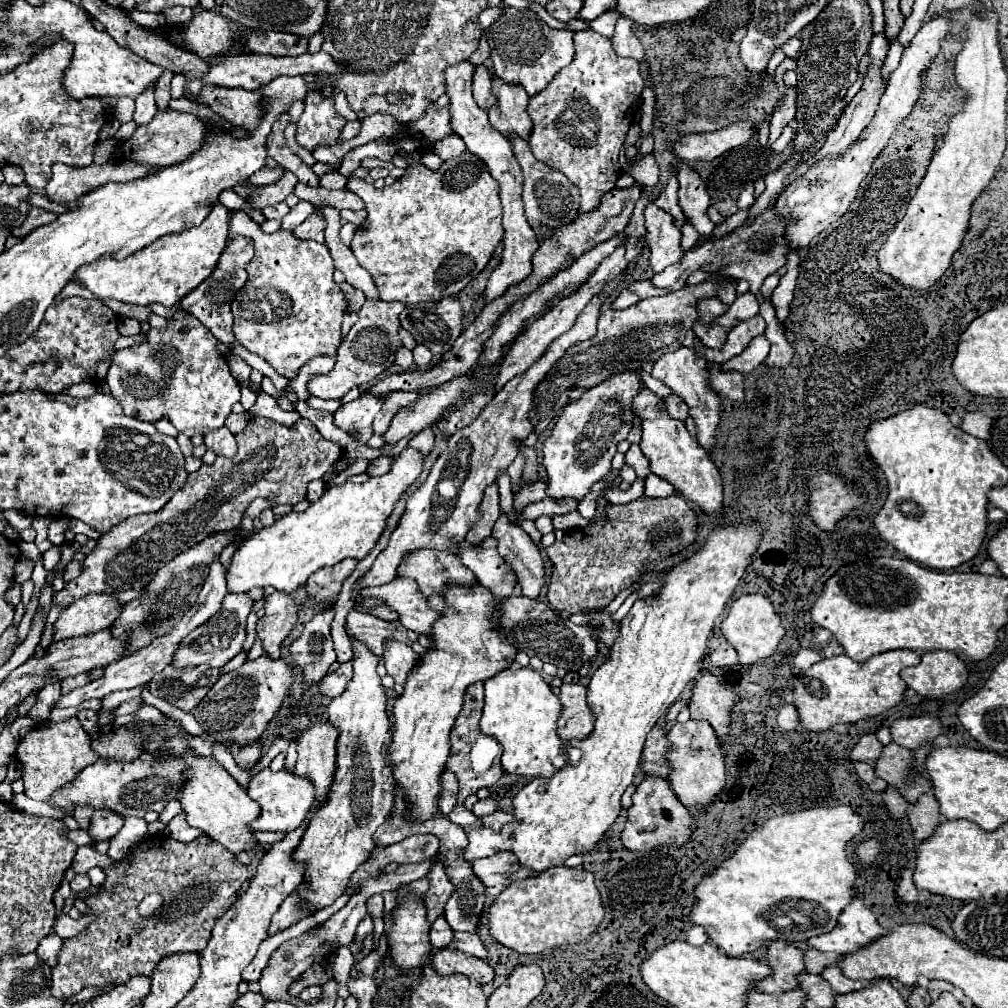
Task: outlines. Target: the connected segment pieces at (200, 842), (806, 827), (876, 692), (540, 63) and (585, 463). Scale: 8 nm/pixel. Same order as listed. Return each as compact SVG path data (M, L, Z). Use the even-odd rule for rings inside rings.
M162 833L146 837L128 857L114 861L112 867L104 869L104 873L106 881L86 899L86 905L90 907L86 915L96 915L96 919L76 937L64 939L58 951L58 963L52 969L52 995L56 999L68 999L90 985L122 985L134 975L152 975L156 963L172 953L204 951L216 919L220 919L220 915L224 915L224 911L236 903L238 891L248 879L246 865L242 865L226 847L220 847L220 843L208 839L208 835L200 835L192 843L180 843ZM150 893L162 895L164 903L152 917L144 919L138 913L138 903Z
M814 807L798 813L784 813L754 829L738 851L696 887L698 903L692 909L692 923L702 925L710 941L730 957L754 953L762 945L782 939L788 943L830 933L844 907L854 899L856 865L846 855L846 843L864 829L864 821L852 807Z
M908 649L886 651L864 663L852 661L848 655L822 659L802 673L794 685L794 705L802 727L808 731L826 731L840 723L856 723L886 713L902 701L904 691L908 689L900 671L916 663L920 663L920 653Z
M506 7L504 15L496 23L492 23L488 33L494 73L508 83L520 83L532 97L544 91L544 87L548 87L554 75L572 61L574 55L572 35L574 35L572 31L550 29L536 13Z
M624 371L590 387L580 399L564 407L552 429L552 435L542 447L542 465L548 473L546 495L550 499L556 503L574 499L580 503L590 487L612 471L612 459L618 451L616 447L626 439L636 417L632 411L632 399L644 387L646 385L642 383L638 371Z

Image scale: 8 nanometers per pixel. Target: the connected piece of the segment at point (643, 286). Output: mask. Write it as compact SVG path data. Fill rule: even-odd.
M636 281L636 283L630 285L630 291L638 293L640 299L644 299L644 297L656 297L656 295L668 295L670 293L670 291L654 287L650 281Z

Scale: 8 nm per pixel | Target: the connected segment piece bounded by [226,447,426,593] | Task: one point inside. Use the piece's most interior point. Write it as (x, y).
(347, 521)

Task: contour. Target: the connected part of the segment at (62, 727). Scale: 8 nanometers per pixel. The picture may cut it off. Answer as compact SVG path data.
M78 717L64 719L58 723L40 723L28 735L24 735L16 747L16 759L22 765L22 781L24 781L24 793L30 799L36 801L48 801L52 799L52 791L64 787L66 783L72 783L76 775L96 763L100 755L92 751L92 739L84 731Z

